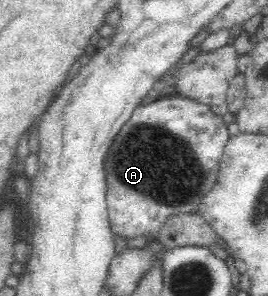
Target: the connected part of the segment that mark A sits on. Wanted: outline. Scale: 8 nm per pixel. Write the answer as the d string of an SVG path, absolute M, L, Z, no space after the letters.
M177 95L174 97L159 98L151 104L137 107L137 110L133 111L132 117L119 131L117 138L113 140L113 145L109 147L107 157L105 157L105 163L103 163L105 180L107 180L106 203L109 212L109 222L111 222L111 231L114 237L118 236L127 239L136 238L143 234L145 234L145 236L157 237L163 222L170 215L197 211L203 197L216 185L219 163L229 140L228 125L223 122L223 117L215 115L215 113L211 111L211 107L192 101L191 99Z

